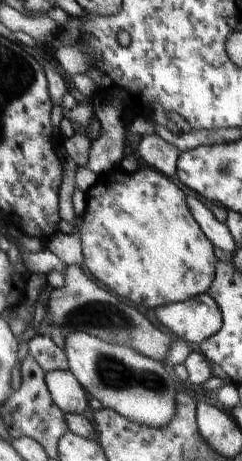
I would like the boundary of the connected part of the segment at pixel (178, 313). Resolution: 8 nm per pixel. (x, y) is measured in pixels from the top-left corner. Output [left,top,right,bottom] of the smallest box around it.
[154,293,222,347]

